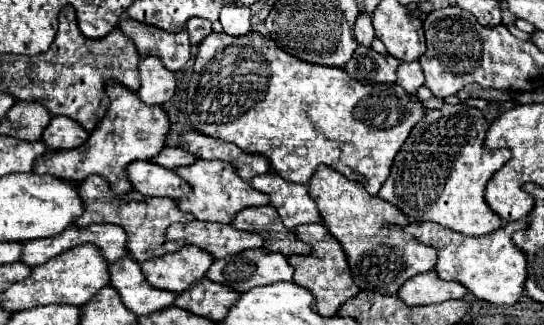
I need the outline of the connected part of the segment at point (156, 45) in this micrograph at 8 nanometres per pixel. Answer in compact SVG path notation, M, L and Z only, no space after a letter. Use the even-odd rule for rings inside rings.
M124 18L118 28L122 28L122 32L134 42L140 56L160 58L170 72L182 70L190 60L190 40L186 30L172 34L154 26L146 26L132 18Z

